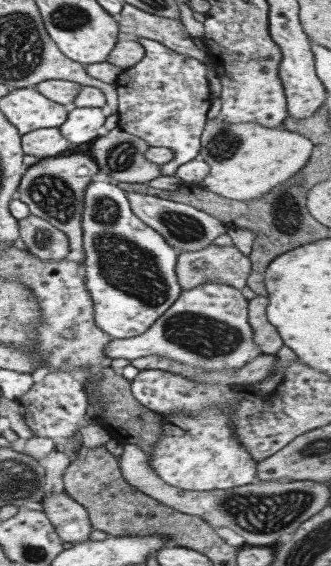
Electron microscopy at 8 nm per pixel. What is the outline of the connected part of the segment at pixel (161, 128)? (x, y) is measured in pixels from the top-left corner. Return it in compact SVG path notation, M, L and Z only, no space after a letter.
M135 38L144 47L141 61L123 70L116 80L118 95L118 128L139 137L150 147L174 151L173 161L161 165L162 175L174 175L176 169L197 157L207 112L212 103L207 81L207 65L194 57L177 53L161 42Z

